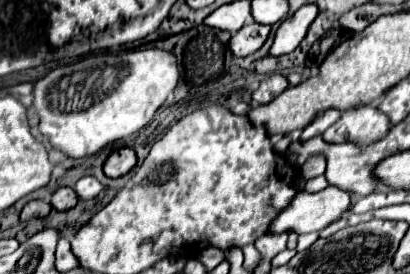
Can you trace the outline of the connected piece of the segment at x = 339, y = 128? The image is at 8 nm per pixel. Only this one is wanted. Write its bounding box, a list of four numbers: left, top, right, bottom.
[322,104,390,148]

